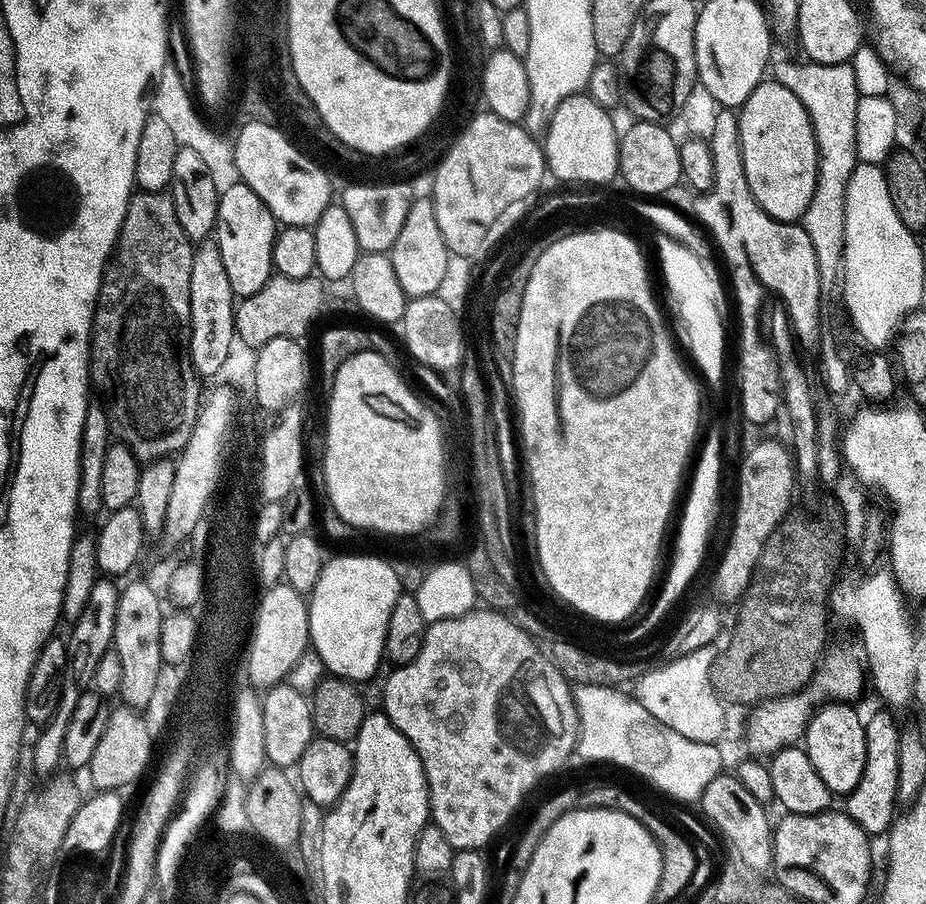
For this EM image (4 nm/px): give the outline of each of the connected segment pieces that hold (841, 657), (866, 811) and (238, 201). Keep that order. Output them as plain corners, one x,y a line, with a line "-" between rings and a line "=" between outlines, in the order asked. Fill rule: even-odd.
829,647
807,688
793,696
765,700
763,704
755,705
747,717
746,727
749,747
754,748
753,755
768,758
773,752
799,745
809,718
825,702
856,702
860,691
866,688
866,668
861,657
857,653
856,656
848,648
=
891,711
876,712
867,717
864,733
866,734
866,770
858,778
858,786
847,793
846,813
869,837
883,837
892,827
898,815
898,742
901,729
896,728
896,720
=
235,183
220,193
214,242
226,266
226,274
230,277
232,293
237,298
243,298
262,290
262,286
273,275
272,247
276,241
278,221
248,184

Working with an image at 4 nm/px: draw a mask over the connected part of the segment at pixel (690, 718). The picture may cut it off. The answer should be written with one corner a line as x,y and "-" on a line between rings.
715,645
700,647
688,655
675,657
670,663
662,668
654,667
649,669
636,682
634,694
639,703
646,707
646,710
653,714
654,718
662,722
663,725
670,726
672,730
678,731
683,737
691,738
696,742
706,742
707,744
719,743
724,730
724,704
710,682
709,670
713,666
713,660
718,654

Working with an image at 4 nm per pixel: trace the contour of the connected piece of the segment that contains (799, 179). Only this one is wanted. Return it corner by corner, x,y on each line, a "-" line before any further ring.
768,78
740,105
738,119
742,162
746,182
750,182
750,194
754,194
758,206
775,220
799,221
806,206
810,206
810,198
814,198
816,169
820,166
808,111
786,86

